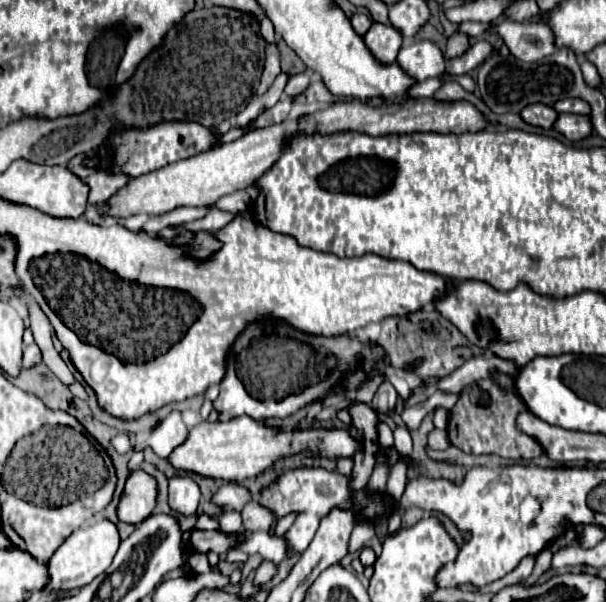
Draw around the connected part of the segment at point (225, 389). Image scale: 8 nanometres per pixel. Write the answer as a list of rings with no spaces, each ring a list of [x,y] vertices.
[[[226,361],[226,375],[220,381],[220,393],[212,401],[214,411],[218,413],[218,421],[228,421],[232,417],[240,417],[242,413],[250,415],[256,421],[266,421],[270,417],[284,419],[288,415],[294,415],[300,407],[320,401],[320,397],[310,397],[310,389],[304,389],[302,393],[288,395],[284,401],[258,401],[250,397],[242,385],[242,381],[236,377],[236,369],[232,361]]]

